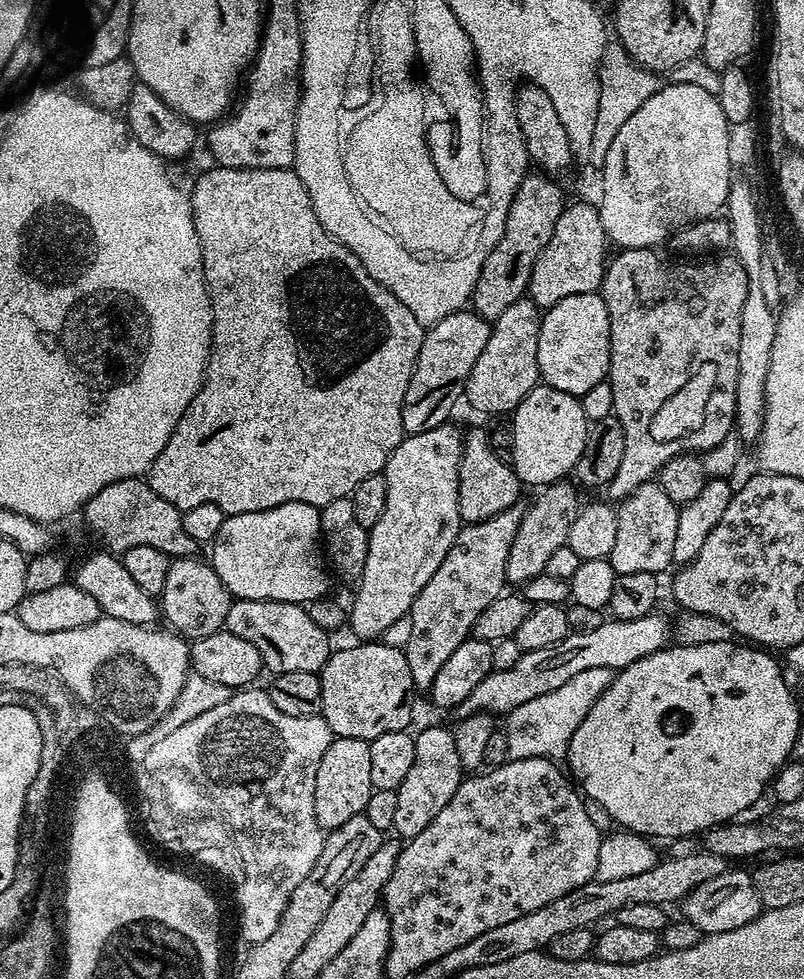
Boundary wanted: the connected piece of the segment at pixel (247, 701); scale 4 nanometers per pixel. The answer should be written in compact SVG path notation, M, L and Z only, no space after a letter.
M236 690L233 697L222 706L207 710L204 714L190 719L184 726L178 727L167 735L162 742L151 747L150 754L135 769L136 792L140 795L140 816L144 819L144 828L148 836L156 844L161 844L168 852L177 852L180 856L189 856L216 872L221 872L236 887L236 904L240 907L240 936L245 945L266 942L274 930L278 930L278 922L290 902L290 896L298 887L298 882L312 876L314 866L318 862L318 854L322 854L322 846L326 835L325 829L318 826L318 818L314 818L314 782L318 778L318 766L322 763L322 754L326 754L332 745L333 735L330 726L321 715L310 718L290 718L290 714L282 714L278 706L268 696L267 691Z

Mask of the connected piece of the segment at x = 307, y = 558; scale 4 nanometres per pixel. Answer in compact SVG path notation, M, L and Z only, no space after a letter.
M286 502L257 512L225 515L222 530L212 539L210 563L222 578L226 590L238 600L277 600L305 606L311 600L322 600L329 593L330 572L322 551L320 509L306 502Z

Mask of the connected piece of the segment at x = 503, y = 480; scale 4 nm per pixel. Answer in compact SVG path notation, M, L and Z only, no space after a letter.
M472 432L462 440L458 470L458 510L464 524L477 524L502 510L517 507L522 485L511 463L492 446L489 433Z

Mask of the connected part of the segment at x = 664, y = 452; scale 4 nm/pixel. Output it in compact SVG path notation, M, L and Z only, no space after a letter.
M626 248L617 251L617 256L607 261L604 270L604 280L598 289L601 296L606 302L606 310L610 318L610 366L608 367L608 384L614 390L614 406L612 411L616 420L622 426L622 434L626 442L625 449L622 450L622 463L618 466L618 474L613 480L608 483L606 489L607 499L612 502L619 502L625 500L630 494L634 494L634 490L638 490L638 486L649 483L659 473L662 466L666 466L666 462L670 462L676 456L683 456L685 454L703 454L708 452L714 446L718 446L718 442L722 442L722 438L726 438L726 434L730 434L734 430L736 423L736 387L738 386L738 338L742 334L742 326L740 319L742 318L742 306L746 306L746 298L748 297L748 290L750 287L750 277L747 270L740 265L739 260L729 258L729 260L708 260L705 264L667 264L662 257L659 256L659 251L650 248Z

